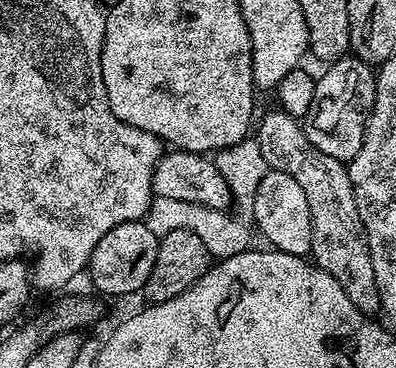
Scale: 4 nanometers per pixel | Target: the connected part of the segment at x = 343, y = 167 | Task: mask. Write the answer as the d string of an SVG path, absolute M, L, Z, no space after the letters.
M272 107L261 121L259 118L254 139L262 147L262 159L266 159L269 170L277 169L290 175L306 194L312 224L311 260L336 280L360 313L379 314L380 296L378 282L374 280L374 263L370 263L370 247L366 243L362 219L358 219L347 164L322 155L322 151L310 143L303 124L279 107Z

